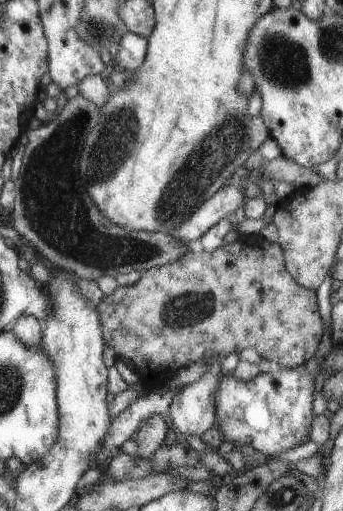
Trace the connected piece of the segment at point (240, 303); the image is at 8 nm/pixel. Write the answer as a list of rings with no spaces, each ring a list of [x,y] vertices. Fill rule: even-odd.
[[[261,235],[242,236],[234,242],[223,244],[215,251],[203,250],[200,252],[189,251],[173,261],[159,267],[154,267],[142,272],[141,278],[137,283],[131,286],[117,286],[117,289],[109,295],[103,295],[98,304],[99,319],[102,320],[103,335],[107,342],[107,347],[116,351],[117,358],[127,359],[133,363],[135,370],[141,377],[142,382],[147,385],[150,391],[160,391],[160,389],[171,379],[182,367],[187,367],[191,363],[201,363],[201,365],[211,365],[215,361],[223,360],[230,353],[239,354],[247,347],[255,347],[263,359],[276,361],[282,367],[297,367],[304,363],[312,362],[314,354],[317,351],[319,342],[324,333],[324,323],[319,313],[319,304],[316,291],[311,291],[303,287],[294,276],[286,269],[285,252],[277,242],[268,241]]]

